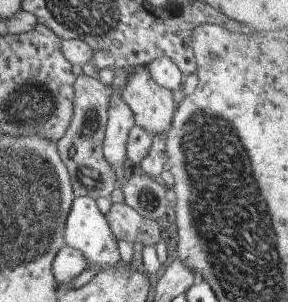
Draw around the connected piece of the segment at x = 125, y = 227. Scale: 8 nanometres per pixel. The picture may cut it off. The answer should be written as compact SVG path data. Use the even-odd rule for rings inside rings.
M124 203L111 204L104 218L117 241L151 247L160 241L160 230L156 222L140 216Z

